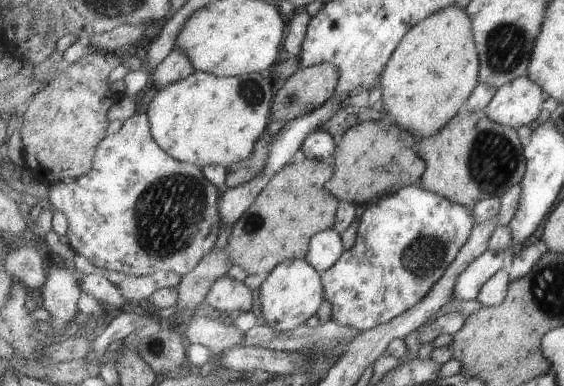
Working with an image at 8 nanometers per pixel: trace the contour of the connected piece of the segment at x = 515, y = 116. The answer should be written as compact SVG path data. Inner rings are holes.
M523 75L500 86L484 111L496 123L518 129L539 118L546 98L542 86Z

